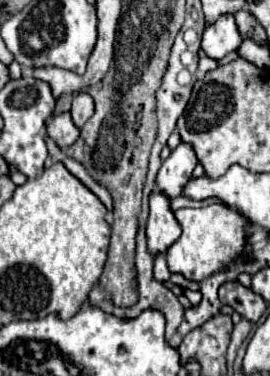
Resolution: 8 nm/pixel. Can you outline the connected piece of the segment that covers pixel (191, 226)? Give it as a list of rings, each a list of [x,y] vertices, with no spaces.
[[[213,203],[197,209],[179,209],[175,211],[175,219],[179,221],[183,233],[167,249],[167,265],[171,273],[181,273],[187,281],[201,283],[205,277],[211,277],[213,273],[229,269],[229,265],[247,259],[245,247],[249,237],[249,221],[237,209],[231,209],[223,203]]]

